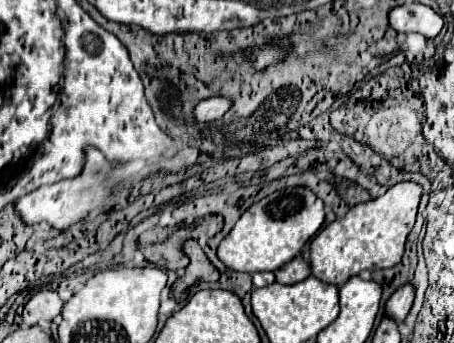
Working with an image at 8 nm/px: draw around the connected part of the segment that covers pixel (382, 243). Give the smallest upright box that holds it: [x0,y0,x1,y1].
[310,182,422,286]

